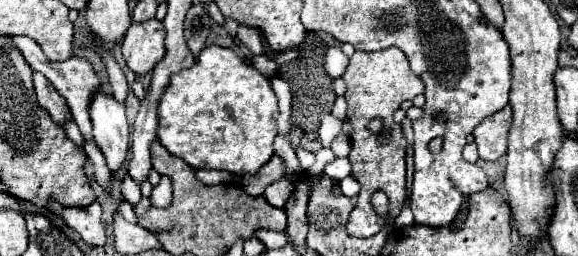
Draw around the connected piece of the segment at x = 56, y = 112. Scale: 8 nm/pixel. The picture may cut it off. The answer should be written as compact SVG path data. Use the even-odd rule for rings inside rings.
M35 71L33 73L33 81L35 81L35 91L37 91L39 105L51 113L51 117L53 117L55 123L63 125L65 119L71 117L71 111L69 111L65 99L57 93L57 89L49 83L49 79L45 75L41 75L41 73Z

